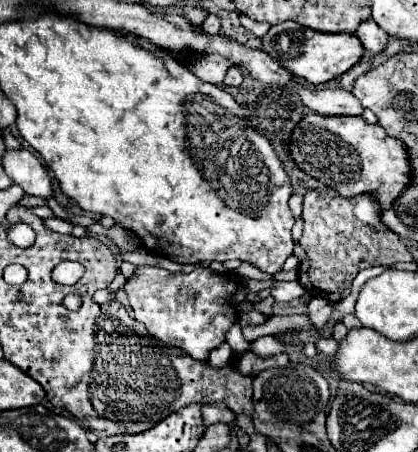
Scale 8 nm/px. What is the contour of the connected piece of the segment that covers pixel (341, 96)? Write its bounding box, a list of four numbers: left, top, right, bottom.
[301,87,363,115]

